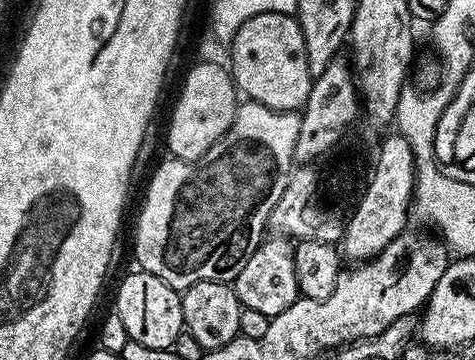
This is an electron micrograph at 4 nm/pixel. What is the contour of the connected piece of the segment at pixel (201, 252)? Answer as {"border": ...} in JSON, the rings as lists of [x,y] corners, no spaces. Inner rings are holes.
{"border":[[[244,101],[237,106],[236,116],[227,133],[216,142],[200,159],[178,159],[168,157],[168,160],[157,169],[148,183],[148,192],[144,195],[144,208],[140,211],[140,220],[136,223],[136,259],[143,270],[149,271],[154,277],[166,281],[177,289],[185,289],[196,282],[214,281],[231,284],[242,273],[246,261],[259,249],[266,232],[269,230],[268,218],[278,204],[282,193],[286,192],[288,179],[294,170],[296,158],[296,142],[300,132],[299,114],[291,111],[275,111],[261,103]]]}

